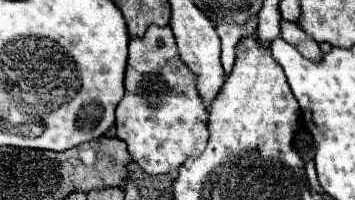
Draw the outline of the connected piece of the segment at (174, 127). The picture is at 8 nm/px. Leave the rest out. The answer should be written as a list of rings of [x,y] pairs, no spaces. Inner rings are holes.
[[[149,26],[145,36],[129,40],[129,58],[127,58],[127,72],[125,72],[125,96],[117,106],[117,138],[127,144],[129,154],[133,160],[147,172],[147,174],[169,174],[175,172],[187,158],[197,158],[209,138],[207,130],[209,112],[201,102],[193,72],[181,62],[173,30],[169,26]]]

